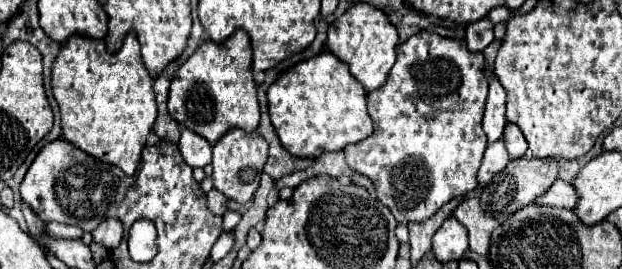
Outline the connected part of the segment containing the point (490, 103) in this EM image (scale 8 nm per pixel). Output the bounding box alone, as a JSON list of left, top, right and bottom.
[483,77,507,143]

